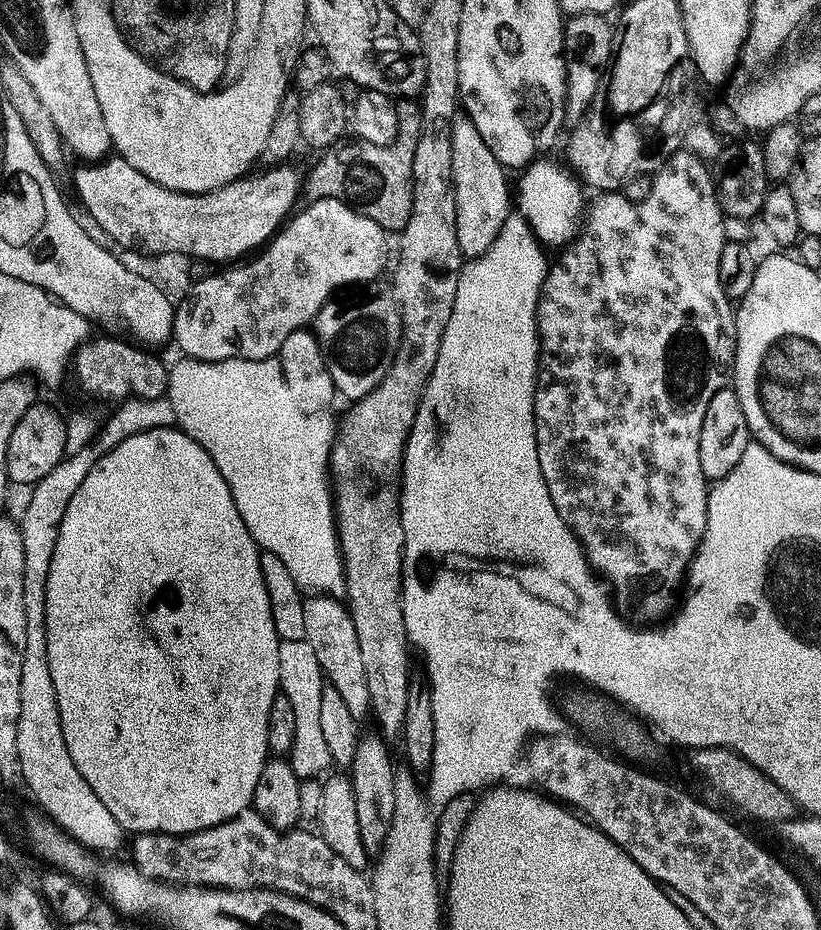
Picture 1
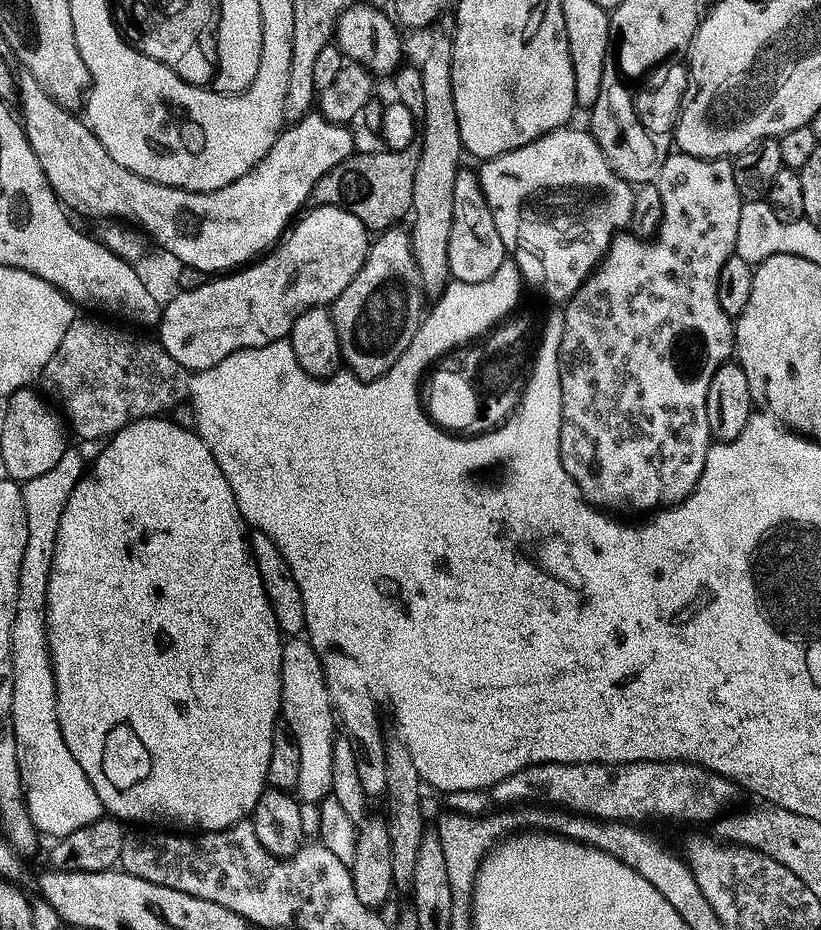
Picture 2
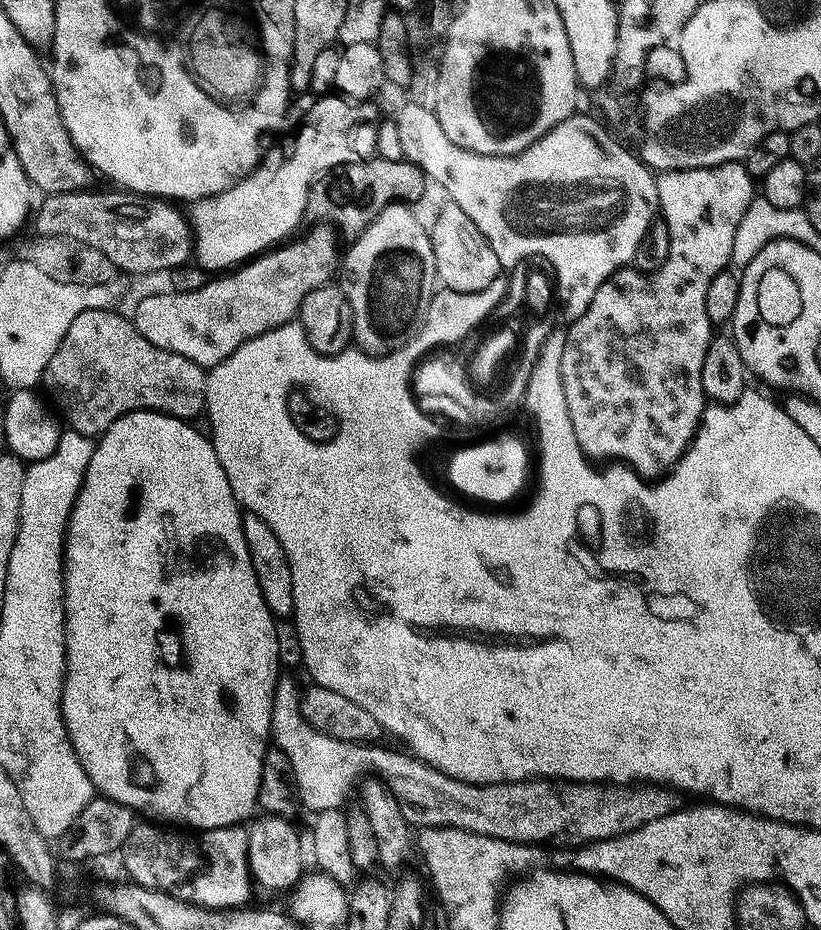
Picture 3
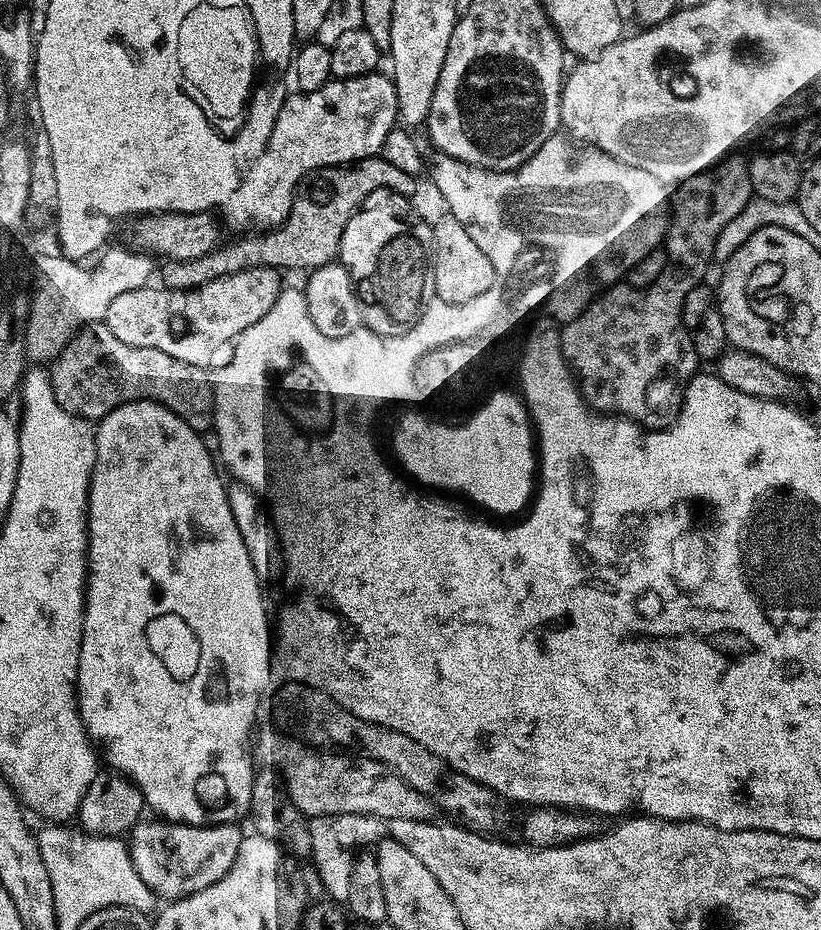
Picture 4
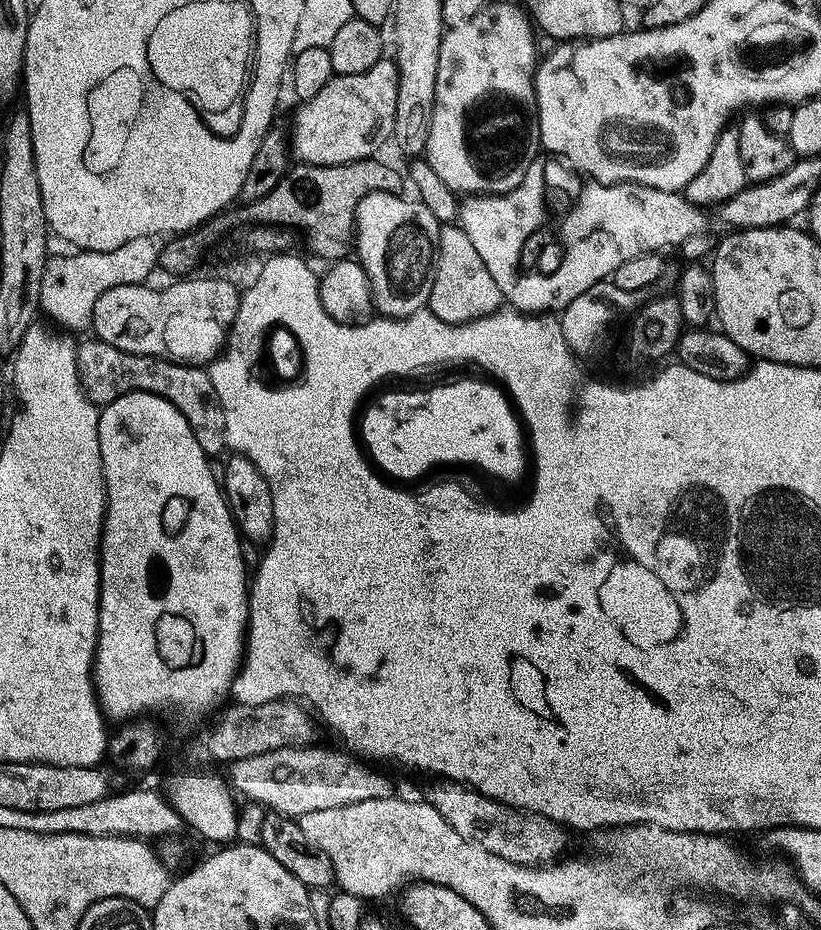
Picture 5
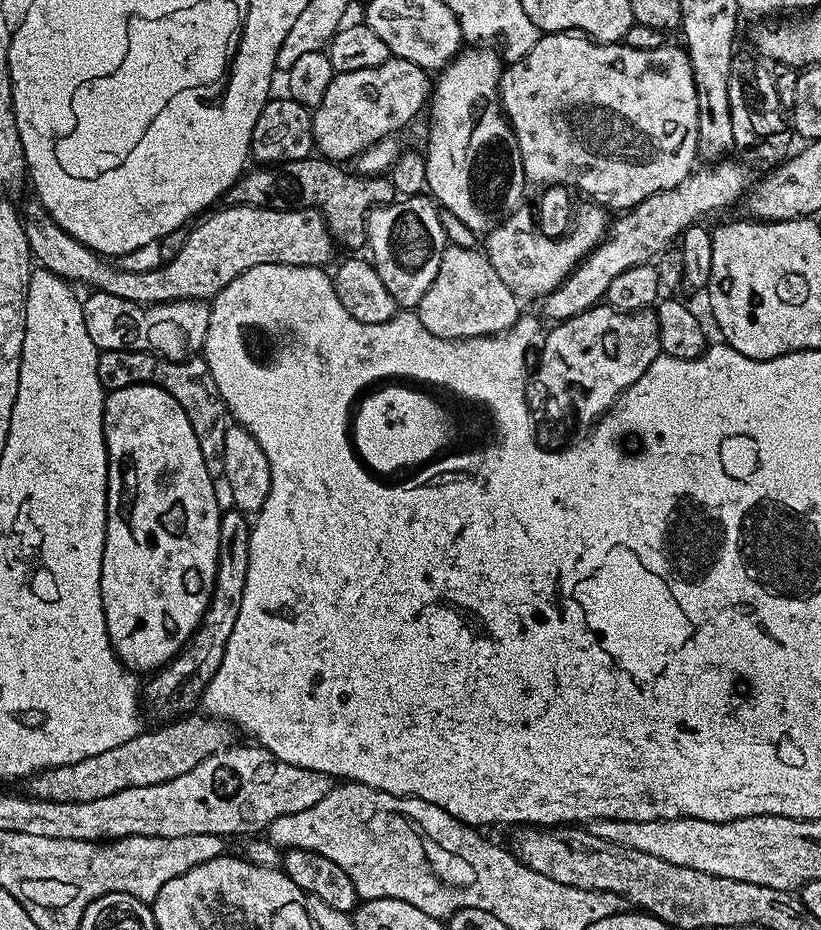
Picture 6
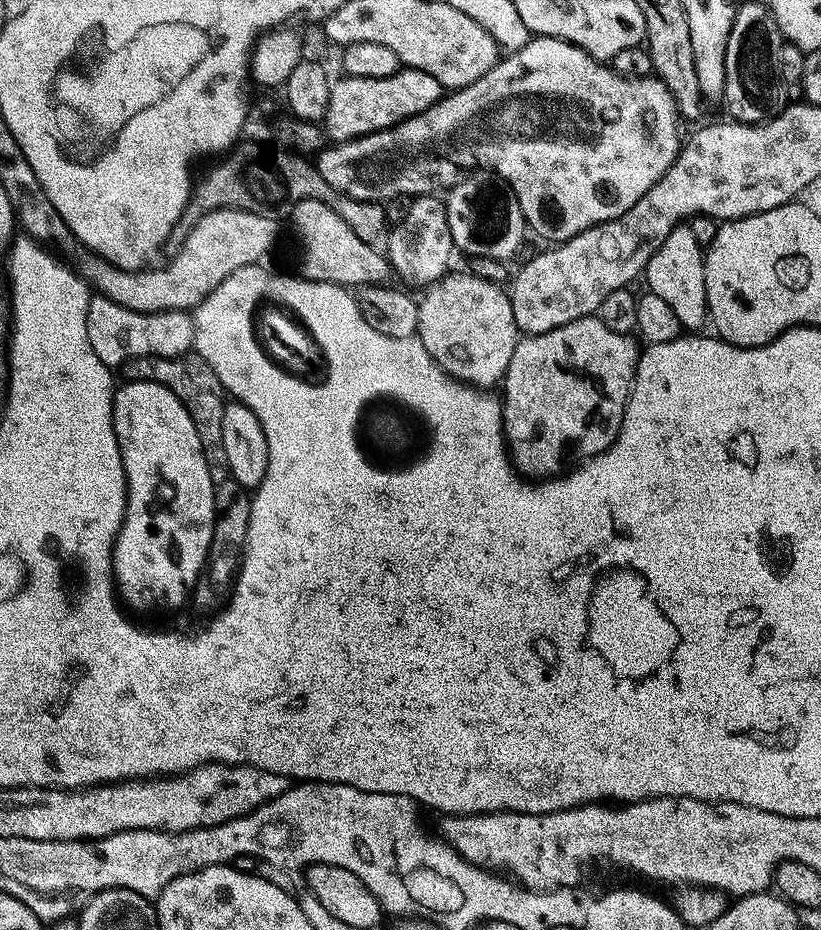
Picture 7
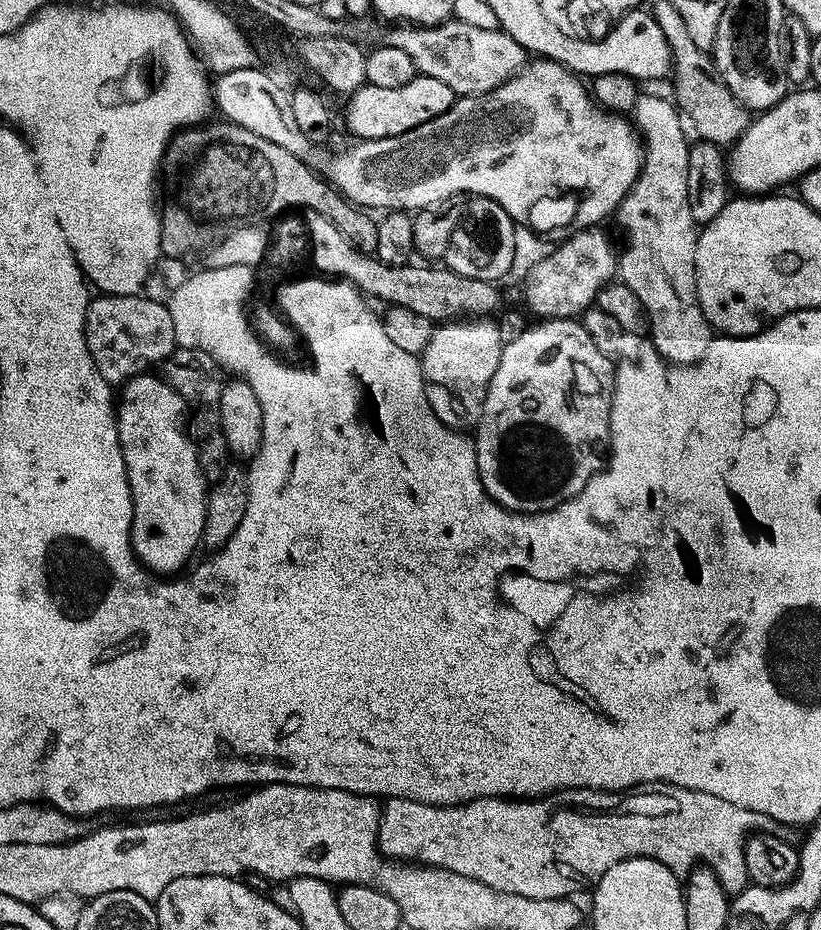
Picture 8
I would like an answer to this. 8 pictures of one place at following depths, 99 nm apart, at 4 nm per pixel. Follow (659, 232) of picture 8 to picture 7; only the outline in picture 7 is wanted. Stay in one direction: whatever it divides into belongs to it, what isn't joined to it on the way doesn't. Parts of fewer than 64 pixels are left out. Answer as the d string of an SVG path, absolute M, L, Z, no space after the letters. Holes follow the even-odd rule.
M681 226L675 228L670 238L664 240L664 244L654 253L646 269L647 291L662 298L662 302L666 302L670 310L674 310L681 329L692 334L699 333L700 327L707 325L710 320L706 298L705 259L705 249L698 242L698 238L694 238L691 227Z

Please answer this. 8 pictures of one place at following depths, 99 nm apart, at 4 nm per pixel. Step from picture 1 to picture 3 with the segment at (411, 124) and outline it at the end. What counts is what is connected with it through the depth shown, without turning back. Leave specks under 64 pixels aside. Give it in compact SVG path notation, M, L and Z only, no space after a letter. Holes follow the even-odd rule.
M383 158L364 160L360 164L348 164L326 172L310 190L307 219L320 226L331 226L345 232L349 238L361 236L381 214L392 204L416 206L430 184L418 166L407 160L388 161Z

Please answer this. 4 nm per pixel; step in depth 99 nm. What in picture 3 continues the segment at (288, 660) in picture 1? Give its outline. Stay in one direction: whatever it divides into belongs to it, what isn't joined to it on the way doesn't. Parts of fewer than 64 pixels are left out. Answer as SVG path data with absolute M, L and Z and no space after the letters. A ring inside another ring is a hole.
M288 678L281 679L276 688L272 735L275 747L285 752L293 764L299 803L305 809L308 807L312 814L340 812L349 803L347 800L357 795L358 785L371 773L368 771L388 764L387 754L379 752L379 747L342 742L313 728L304 718L302 688Z

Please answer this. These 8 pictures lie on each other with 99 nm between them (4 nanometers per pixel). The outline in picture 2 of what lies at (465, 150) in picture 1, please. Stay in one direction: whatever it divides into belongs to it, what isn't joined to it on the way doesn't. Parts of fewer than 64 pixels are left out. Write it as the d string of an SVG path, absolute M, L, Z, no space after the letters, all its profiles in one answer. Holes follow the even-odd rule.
M461 170L454 186L454 226L450 234L451 279L458 284L490 282L509 259L508 248L494 226L494 214L480 189L480 177L475 171Z

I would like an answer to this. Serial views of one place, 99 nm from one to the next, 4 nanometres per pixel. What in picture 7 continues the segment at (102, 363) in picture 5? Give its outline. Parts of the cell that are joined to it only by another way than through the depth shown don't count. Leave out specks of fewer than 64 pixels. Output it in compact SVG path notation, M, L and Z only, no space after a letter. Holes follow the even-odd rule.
M189 354L162 358L161 356L138 356L129 359L122 369L125 381L154 382L158 386L166 386L186 406L190 418L194 418L194 430L198 430L198 438L202 441L202 450L206 454L206 466L210 466L210 478L218 486L229 483L228 463L226 462L226 445L222 443L222 414L226 407L226 393L218 374L200 356Z

